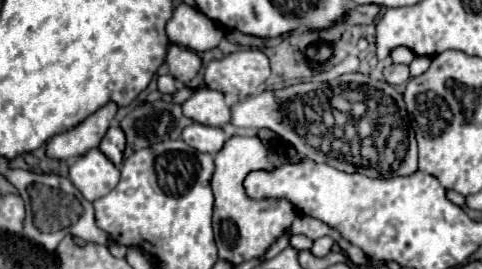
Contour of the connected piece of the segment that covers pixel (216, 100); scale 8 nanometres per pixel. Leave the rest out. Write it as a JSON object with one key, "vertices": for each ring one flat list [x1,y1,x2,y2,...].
{"vertices":[[201,86,185,104,183,114,191,118,193,122,223,128,231,122,231,108,225,102,225,96,221,92,209,90]]}

